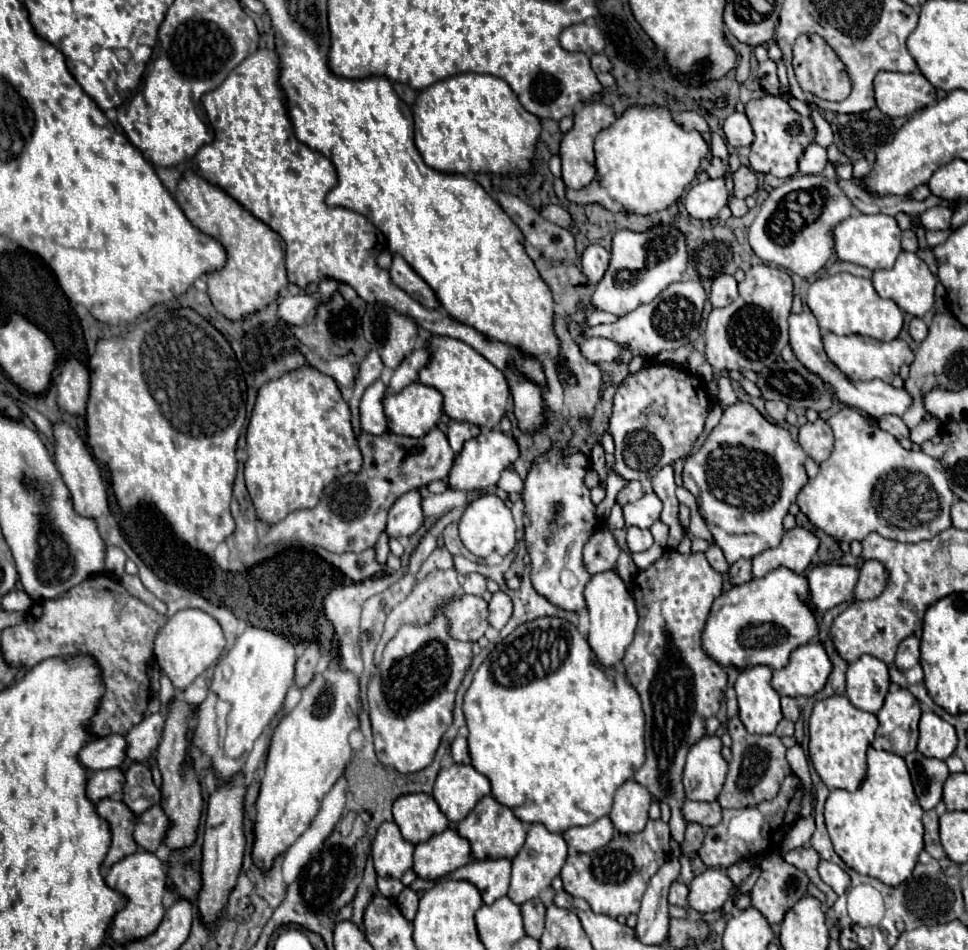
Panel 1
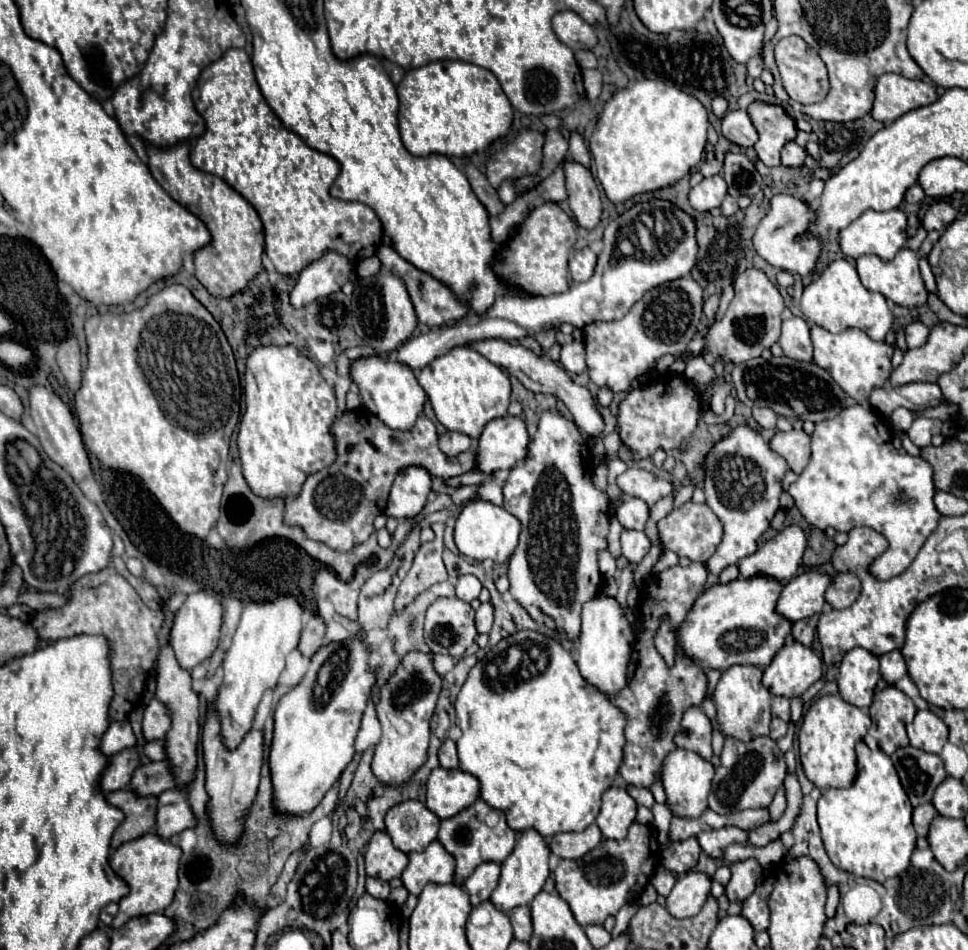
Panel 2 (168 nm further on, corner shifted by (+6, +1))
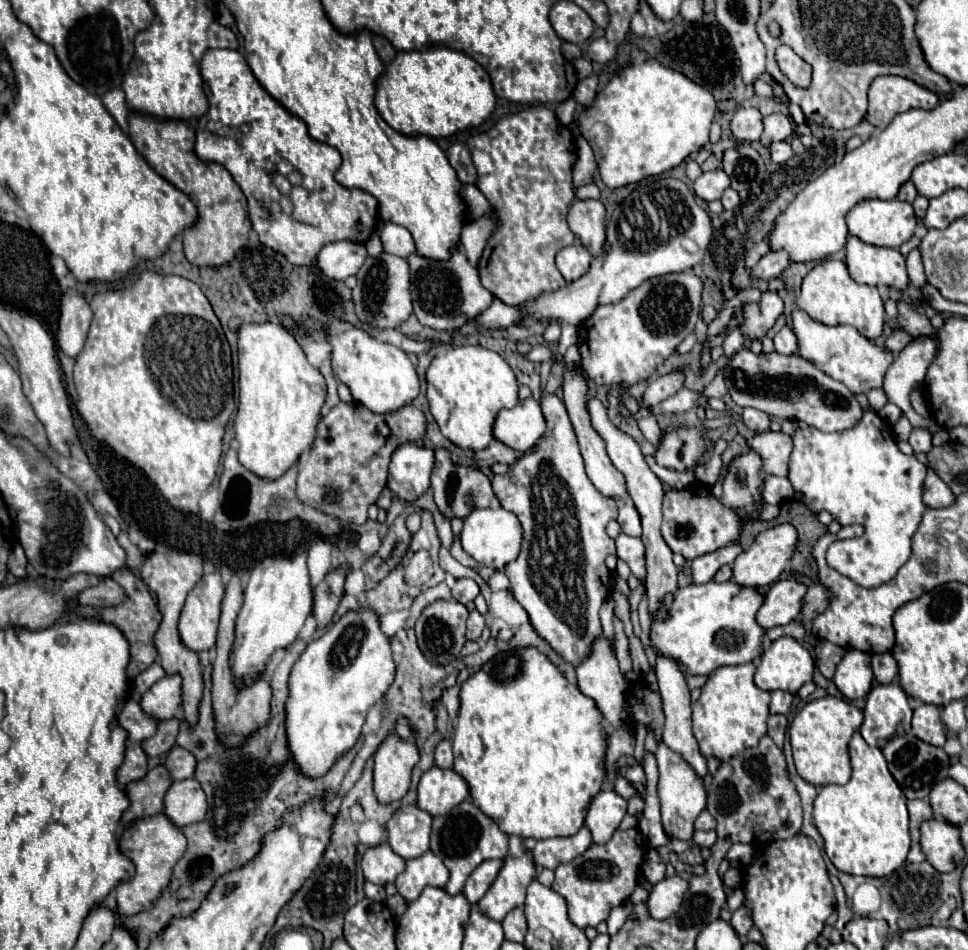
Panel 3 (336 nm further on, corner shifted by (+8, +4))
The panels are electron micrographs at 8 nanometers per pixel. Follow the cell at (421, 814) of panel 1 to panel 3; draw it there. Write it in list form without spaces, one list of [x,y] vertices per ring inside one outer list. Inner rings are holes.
[[[416,805],[399,808],[388,821],[388,845],[402,859],[414,859],[430,849],[432,817]]]

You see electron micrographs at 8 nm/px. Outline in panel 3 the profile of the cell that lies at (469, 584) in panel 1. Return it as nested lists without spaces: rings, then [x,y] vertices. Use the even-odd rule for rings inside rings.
[[[458,579],[456,581],[456,587],[452,589],[452,595],[458,603],[468,603],[468,601],[474,601],[476,595],[480,593],[480,587],[476,585],[474,579]]]

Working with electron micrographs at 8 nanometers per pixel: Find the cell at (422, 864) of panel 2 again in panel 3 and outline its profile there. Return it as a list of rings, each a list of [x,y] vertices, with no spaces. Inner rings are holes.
[[[424,853],[418,859],[408,859],[404,873],[396,879],[396,889],[406,901],[414,901],[420,897],[424,887],[444,887],[448,883],[448,869],[444,863],[432,853]]]

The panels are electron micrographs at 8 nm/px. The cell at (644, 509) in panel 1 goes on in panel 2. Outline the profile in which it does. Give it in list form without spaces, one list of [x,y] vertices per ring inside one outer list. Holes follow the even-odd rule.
[[[630,498],[616,510],[616,518],[624,528],[632,530],[644,530],[644,524],[648,520],[648,506],[640,498]]]

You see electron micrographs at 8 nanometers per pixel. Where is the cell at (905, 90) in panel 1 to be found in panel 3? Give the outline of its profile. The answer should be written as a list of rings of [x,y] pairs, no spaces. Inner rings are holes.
[[[896,75],[876,77],[868,89],[868,123],[878,129],[888,127],[888,123],[904,111],[910,109],[934,109],[938,105],[938,95],[924,89],[922,85]]]

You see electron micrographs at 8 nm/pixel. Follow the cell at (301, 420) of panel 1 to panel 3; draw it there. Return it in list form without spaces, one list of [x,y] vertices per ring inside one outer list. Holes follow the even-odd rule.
[[[274,323],[238,327],[238,371],[240,401],[234,419],[238,461],[264,479],[276,479],[298,461],[316,437],[320,407],[326,399],[324,377],[308,363],[296,339]]]

